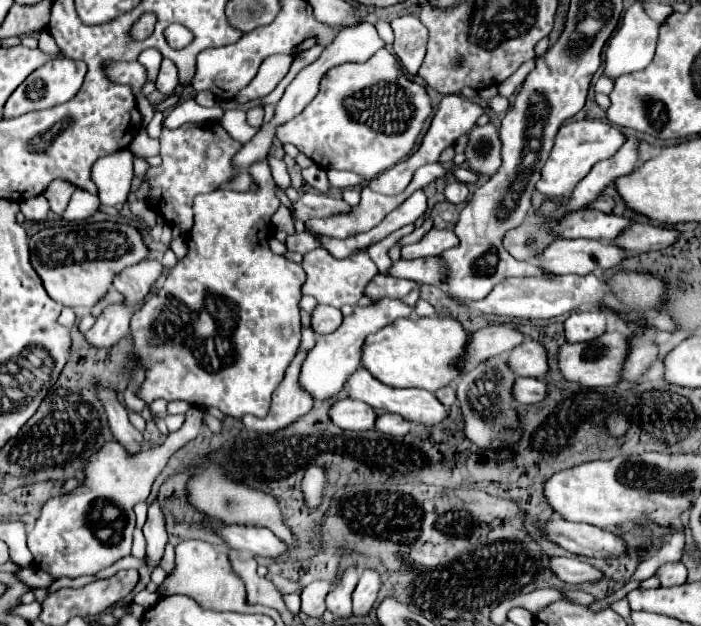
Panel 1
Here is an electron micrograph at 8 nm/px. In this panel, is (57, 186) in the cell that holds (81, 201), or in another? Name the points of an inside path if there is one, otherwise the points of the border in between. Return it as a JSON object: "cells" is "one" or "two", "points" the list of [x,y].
{"cells":"two","points":[[58,218],[65,212],[65,209],[68,207],[69,201],[71,200],[71,197],[73,196],[73,193],[75,192],[76,188]]}

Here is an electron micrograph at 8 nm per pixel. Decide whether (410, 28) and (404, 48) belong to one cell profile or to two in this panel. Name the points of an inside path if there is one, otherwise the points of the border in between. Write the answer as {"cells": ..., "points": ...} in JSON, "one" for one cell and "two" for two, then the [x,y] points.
{"cells":"one","points":[[405,37]]}

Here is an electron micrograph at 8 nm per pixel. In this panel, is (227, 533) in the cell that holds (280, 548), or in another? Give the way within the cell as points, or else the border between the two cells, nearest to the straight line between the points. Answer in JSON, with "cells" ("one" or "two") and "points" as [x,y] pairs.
{"cells":"one","points":[[254,542]]}

